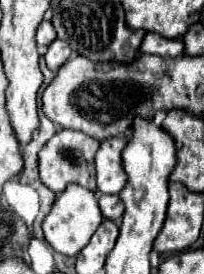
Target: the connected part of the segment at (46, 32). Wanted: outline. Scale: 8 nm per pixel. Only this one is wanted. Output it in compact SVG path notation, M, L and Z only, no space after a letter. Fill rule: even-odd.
M42 21L38 31L36 31L36 41L38 41L38 47L48 47L48 43L52 43L56 39L56 31L52 27L50 21Z

